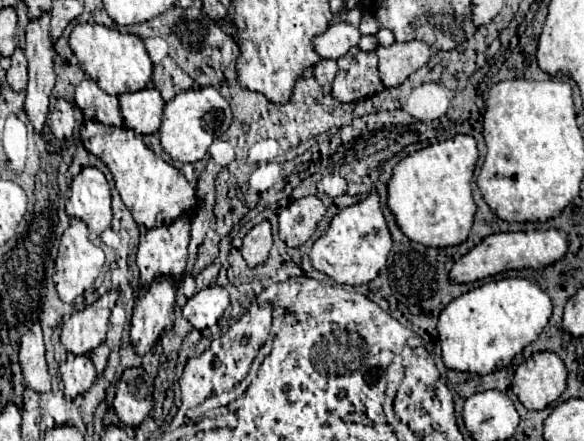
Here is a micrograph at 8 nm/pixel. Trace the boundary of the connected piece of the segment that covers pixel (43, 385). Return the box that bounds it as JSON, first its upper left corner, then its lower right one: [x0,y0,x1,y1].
[20,323,52,393]

